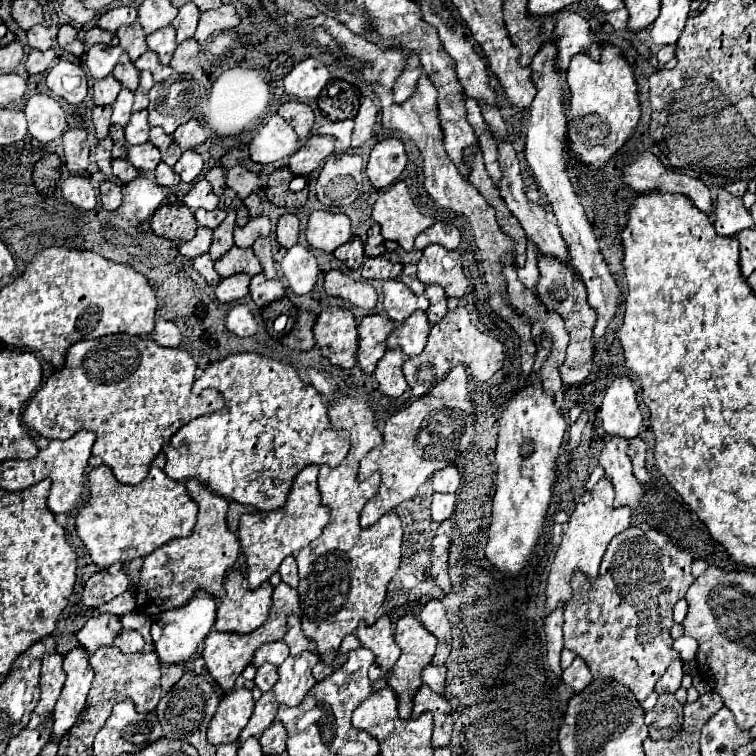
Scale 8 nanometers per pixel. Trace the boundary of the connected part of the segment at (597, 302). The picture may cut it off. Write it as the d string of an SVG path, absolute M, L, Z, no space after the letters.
M553 44L543 46L539 50L539 54L533 58L531 74L533 74L533 84L537 88L537 94L529 106L525 158L527 158L529 168L531 168L533 176L537 178L539 188L545 192L549 206L559 222L561 236L569 248L569 262L579 272L579 276L585 280L587 294L589 294L587 302L597 312L597 324L593 330L593 346L595 346L599 342L599 338L605 334L605 328L617 310L621 290L599 252L593 228L585 216L585 210L577 198L577 192L573 190L571 180L567 176L567 160L563 156L565 144L567 144L567 120L565 120L565 104L563 104L565 82L563 82L563 74L555 68L555 46Z

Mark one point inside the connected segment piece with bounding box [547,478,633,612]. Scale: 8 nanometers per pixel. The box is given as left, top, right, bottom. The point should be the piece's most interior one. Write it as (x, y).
(595, 521)

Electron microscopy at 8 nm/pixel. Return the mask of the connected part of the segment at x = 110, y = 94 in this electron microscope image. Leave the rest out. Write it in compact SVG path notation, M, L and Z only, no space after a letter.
M107 76L103 80L97 80L93 84L93 100L97 106L105 106L105 104L113 104L117 94L121 90L121 84L113 78L113 76Z

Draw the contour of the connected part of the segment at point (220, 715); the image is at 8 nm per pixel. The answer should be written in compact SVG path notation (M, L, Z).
M247 688L231 690L229 694L225 694L209 724L207 742L213 746L237 742L241 730L247 726L253 714L253 704L255 702L251 698L251 690Z

